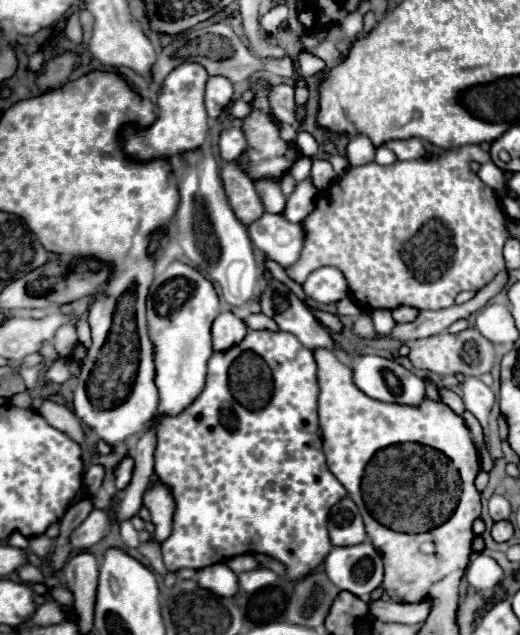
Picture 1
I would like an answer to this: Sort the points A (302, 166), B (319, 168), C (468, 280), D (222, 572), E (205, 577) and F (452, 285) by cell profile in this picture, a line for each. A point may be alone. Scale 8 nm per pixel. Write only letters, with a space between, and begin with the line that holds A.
A
B
C F
D E

